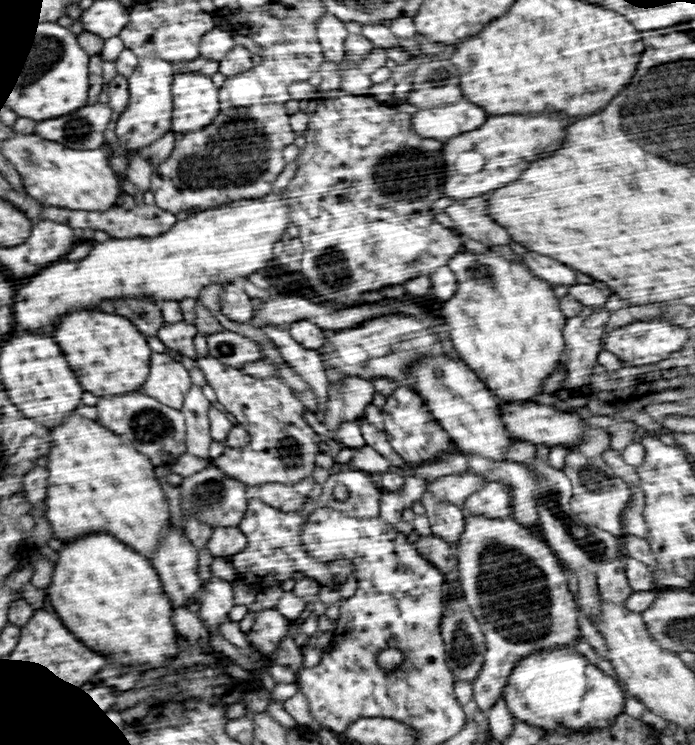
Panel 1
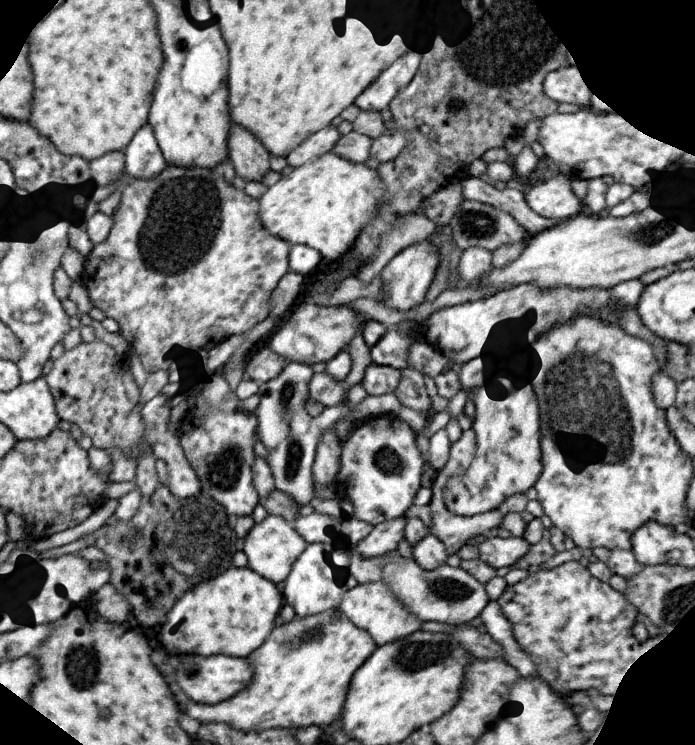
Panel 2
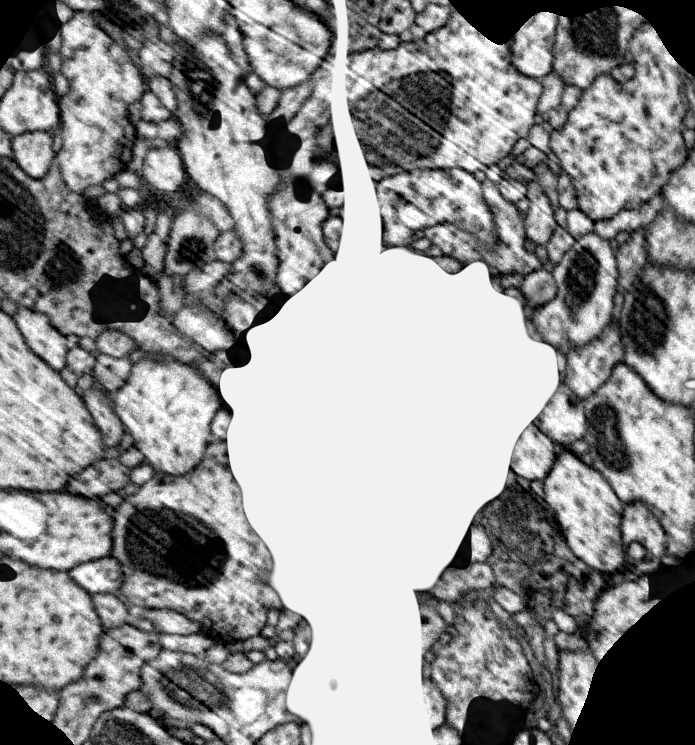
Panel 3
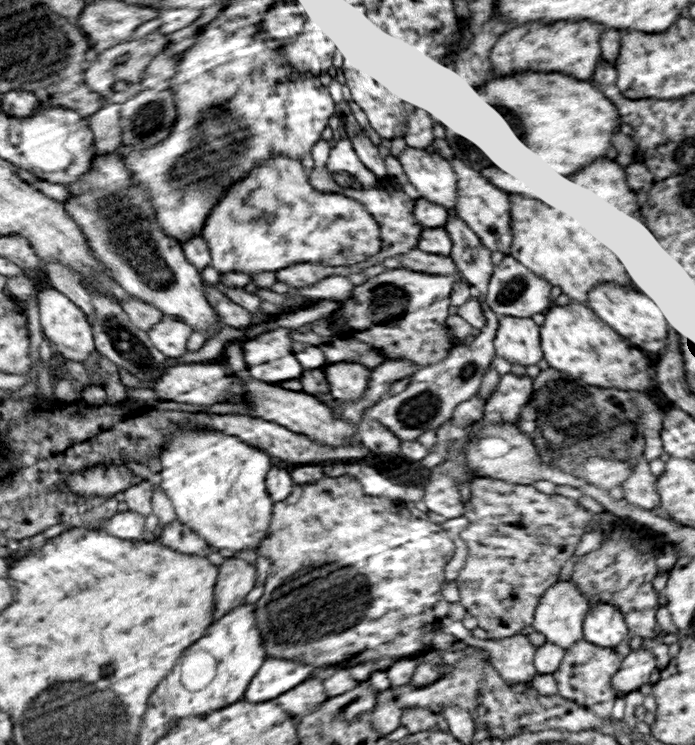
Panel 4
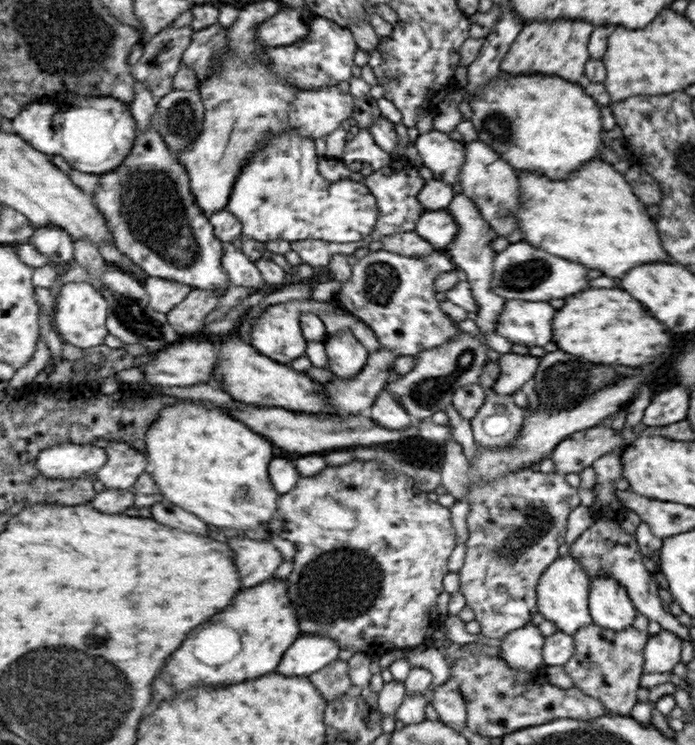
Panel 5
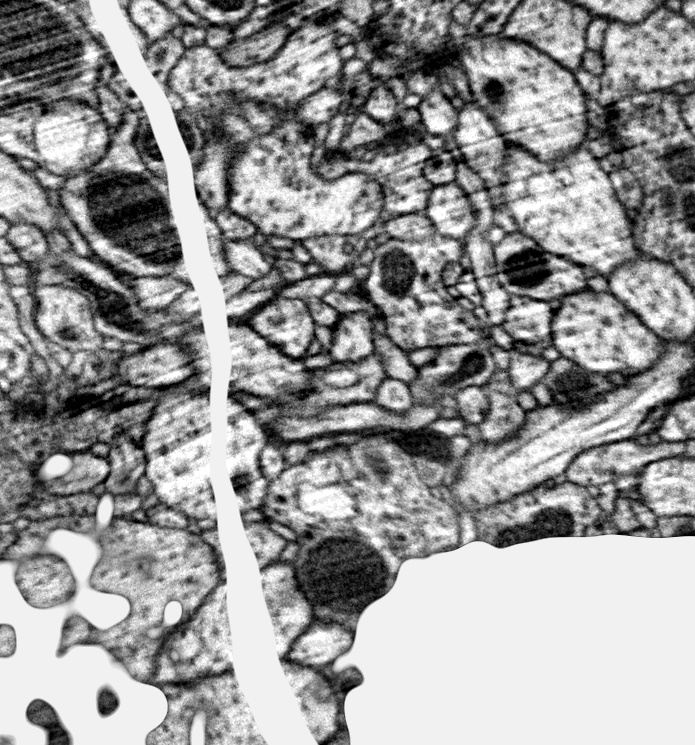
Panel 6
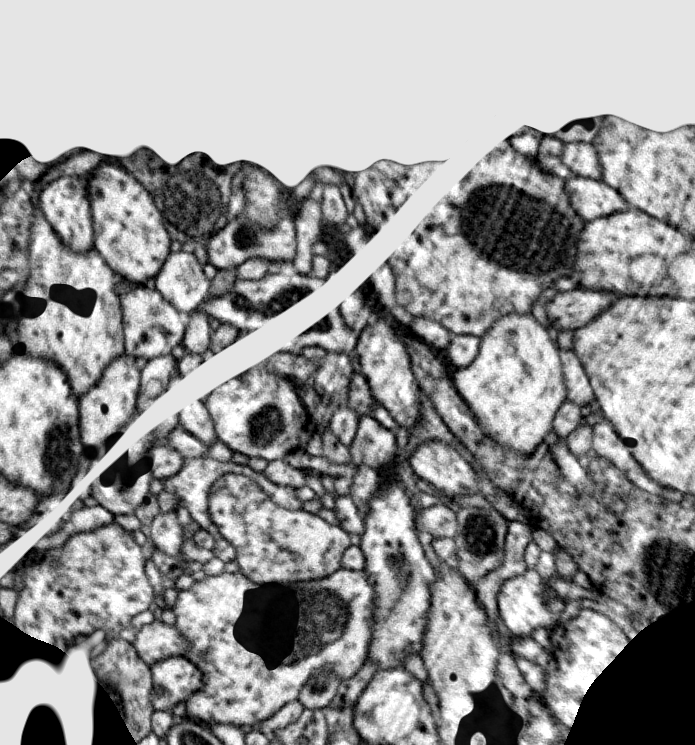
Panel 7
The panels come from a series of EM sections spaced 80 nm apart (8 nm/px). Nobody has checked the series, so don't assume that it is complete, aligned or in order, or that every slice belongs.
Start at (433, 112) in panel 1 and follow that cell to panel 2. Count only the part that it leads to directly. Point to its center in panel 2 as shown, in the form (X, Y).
(142, 161)

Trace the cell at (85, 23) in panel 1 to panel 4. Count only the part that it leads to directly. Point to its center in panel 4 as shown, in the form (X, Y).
(636, 668)

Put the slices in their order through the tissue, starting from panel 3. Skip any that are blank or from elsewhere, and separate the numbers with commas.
3, 2, 7, 4, 5, 6, 1

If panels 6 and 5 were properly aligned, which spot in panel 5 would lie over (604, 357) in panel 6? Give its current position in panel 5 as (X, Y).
(601, 347)

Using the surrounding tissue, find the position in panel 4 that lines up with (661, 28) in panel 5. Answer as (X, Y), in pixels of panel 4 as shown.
(678, 30)

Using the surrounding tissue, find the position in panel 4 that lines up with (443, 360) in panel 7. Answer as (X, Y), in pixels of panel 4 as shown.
(289, 462)

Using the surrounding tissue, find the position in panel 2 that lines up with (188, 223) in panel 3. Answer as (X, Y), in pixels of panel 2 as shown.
(499, 220)

